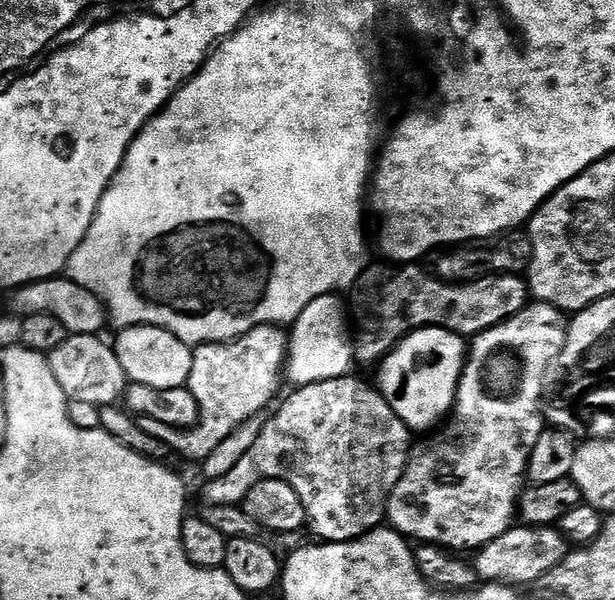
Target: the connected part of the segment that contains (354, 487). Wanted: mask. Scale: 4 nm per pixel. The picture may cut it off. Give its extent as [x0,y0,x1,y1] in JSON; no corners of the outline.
[203,377,414,543]

